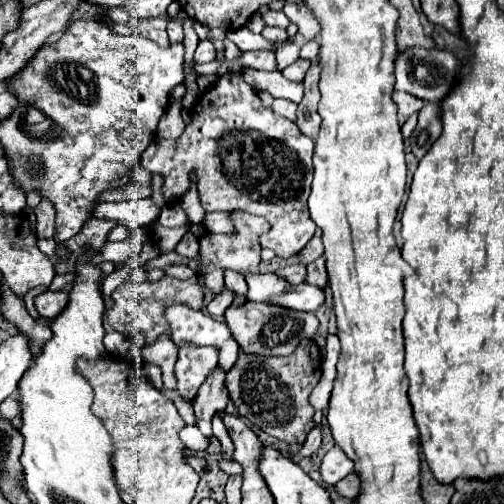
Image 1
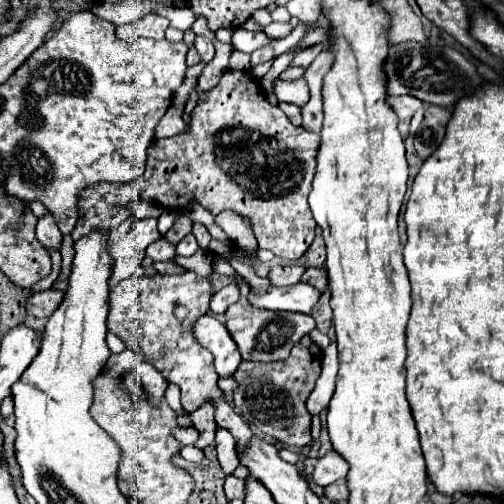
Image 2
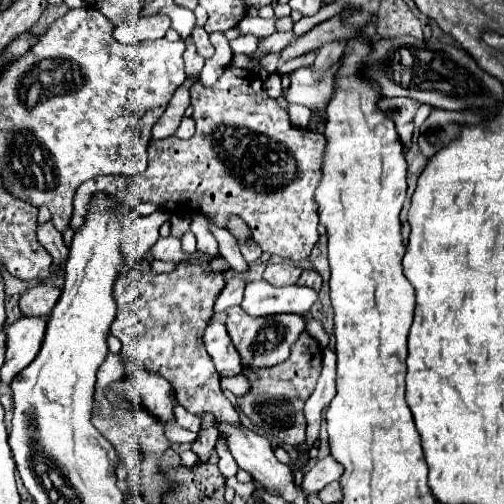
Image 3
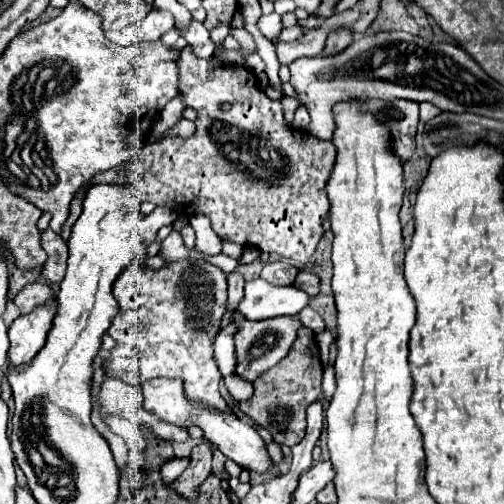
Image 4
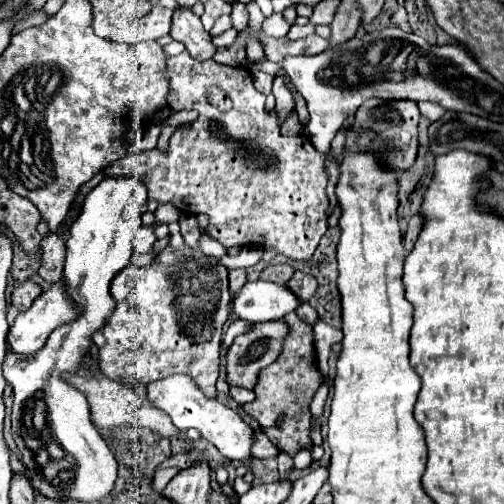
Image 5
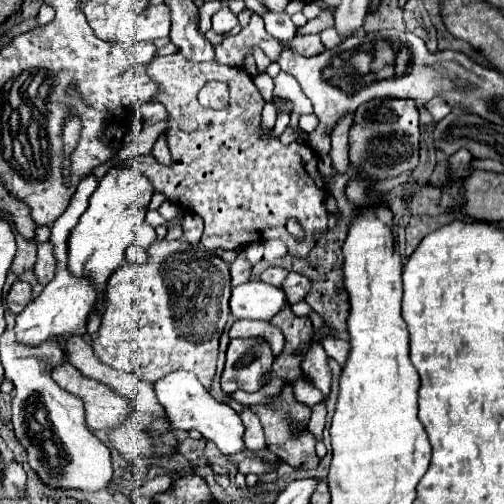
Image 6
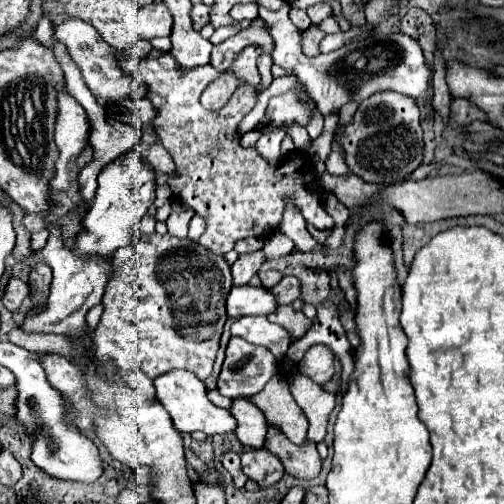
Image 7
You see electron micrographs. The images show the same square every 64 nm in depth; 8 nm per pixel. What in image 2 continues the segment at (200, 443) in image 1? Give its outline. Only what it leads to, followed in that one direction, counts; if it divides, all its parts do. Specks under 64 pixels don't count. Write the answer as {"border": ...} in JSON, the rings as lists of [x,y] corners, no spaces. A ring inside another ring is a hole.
{"border":[[[176,428],[176,430],[172,432],[172,436],[174,436],[182,446],[194,444],[194,442],[198,440],[198,432],[196,432],[194,428]]]}

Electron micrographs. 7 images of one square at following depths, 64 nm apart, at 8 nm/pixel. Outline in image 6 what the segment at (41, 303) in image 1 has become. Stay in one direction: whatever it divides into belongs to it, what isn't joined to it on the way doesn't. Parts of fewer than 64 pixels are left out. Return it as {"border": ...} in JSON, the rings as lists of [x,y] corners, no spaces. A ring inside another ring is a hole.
{"border":[[[16,280],[6,296],[6,306],[14,312],[14,314],[20,314],[26,304],[30,302],[30,296],[32,296],[32,288],[28,282],[22,282],[22,280]]]}

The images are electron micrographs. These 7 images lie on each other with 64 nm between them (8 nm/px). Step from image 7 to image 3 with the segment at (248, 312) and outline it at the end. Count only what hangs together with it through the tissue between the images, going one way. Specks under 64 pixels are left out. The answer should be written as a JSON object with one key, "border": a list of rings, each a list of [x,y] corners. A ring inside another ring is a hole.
{"border":[[[266,280],[248,282],[242,310],[250,316],[274,316],[274,314],[308,314],[316,300],[316,292],[306,286],[272,286]]]}

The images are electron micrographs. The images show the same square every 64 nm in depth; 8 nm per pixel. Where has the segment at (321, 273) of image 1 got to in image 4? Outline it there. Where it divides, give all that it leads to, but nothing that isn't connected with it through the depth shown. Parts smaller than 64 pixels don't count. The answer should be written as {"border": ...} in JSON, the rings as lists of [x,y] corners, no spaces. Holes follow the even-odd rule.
{"border":[[[302,270],[302,272],[298,272],[298,276],[294,280],[294,286],[304,290],[312,298],[318,292],[318,288],[320,288],[320,278],[316,274],[308,272],[308,270]]]}

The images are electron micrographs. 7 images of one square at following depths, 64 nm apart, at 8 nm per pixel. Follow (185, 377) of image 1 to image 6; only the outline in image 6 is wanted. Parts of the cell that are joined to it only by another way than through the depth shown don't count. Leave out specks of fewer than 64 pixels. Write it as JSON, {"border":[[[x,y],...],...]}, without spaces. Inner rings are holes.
{"border":[[[156,240],[148,248],[148,260],[144,264],[124,264],[108,278],[102,324],[92,342],[94,354],[100,362],[122,372],[134,372],[148,382],[156,382],[174,370],[190,370],[206,388],[210,388],[216,372],[218,340],[230,314],[228,296],[230,266],[222,258],[186,240]]]}

